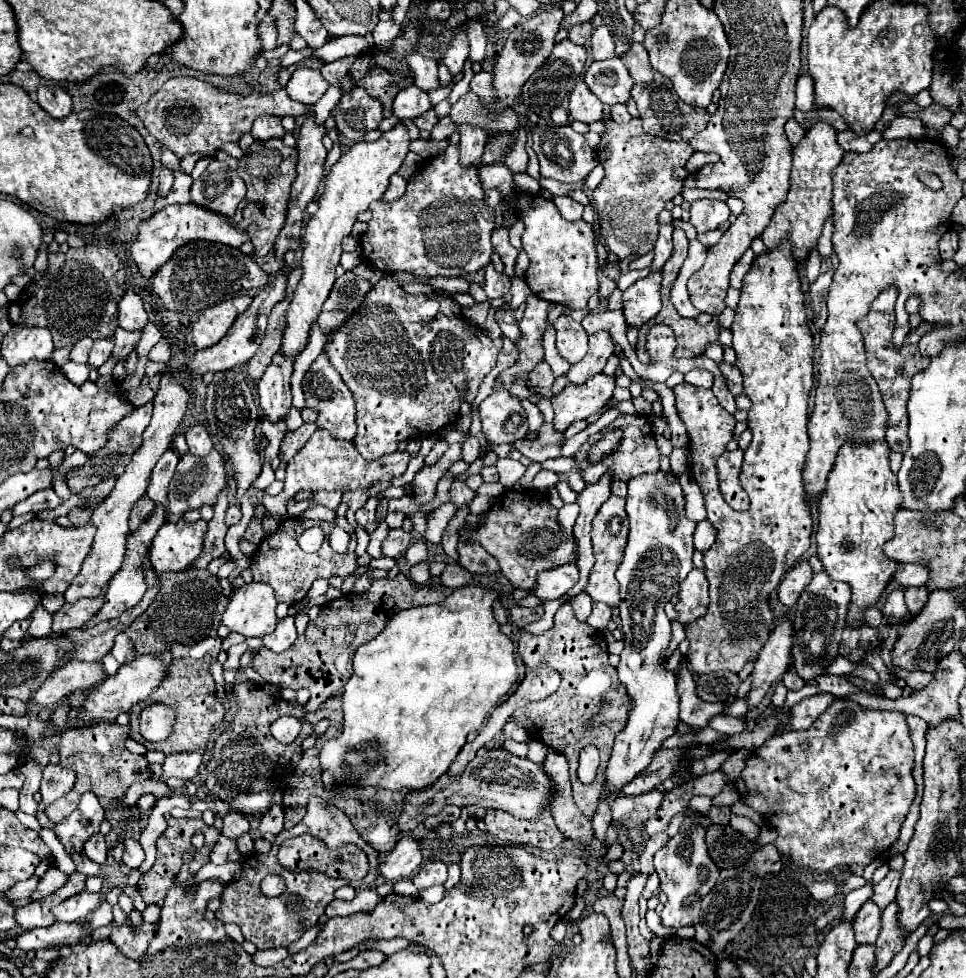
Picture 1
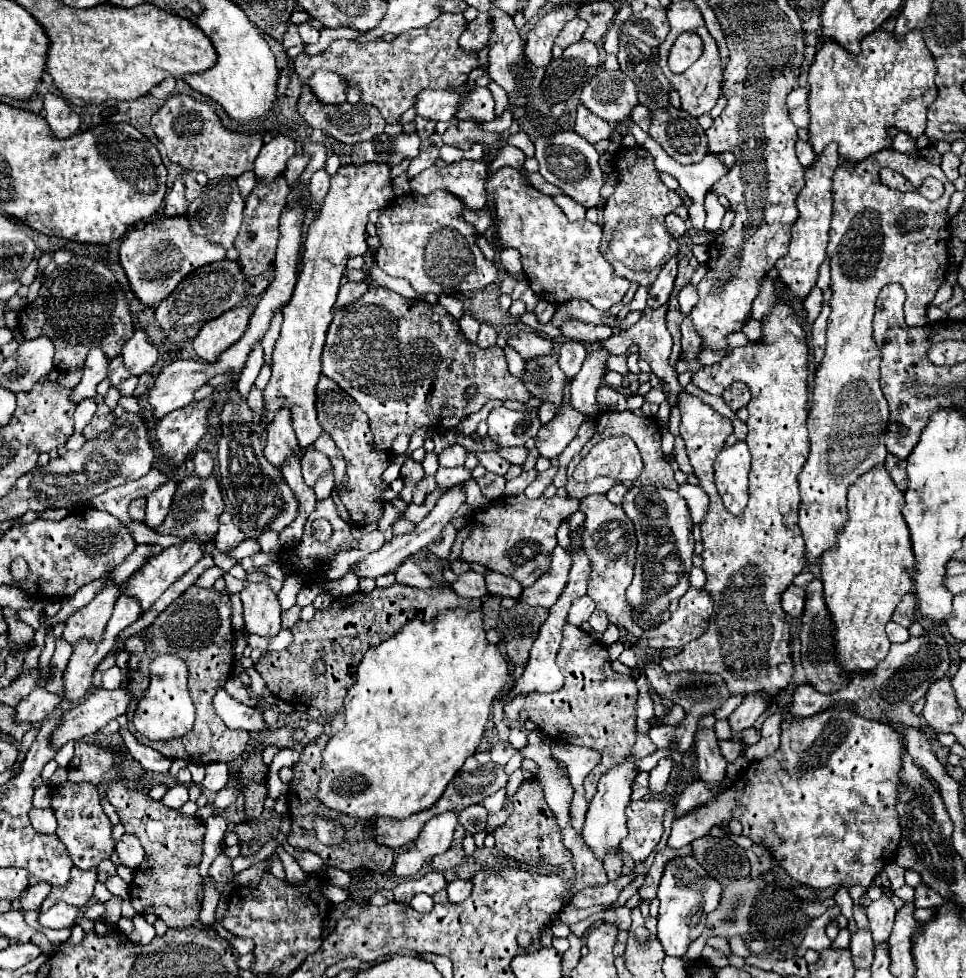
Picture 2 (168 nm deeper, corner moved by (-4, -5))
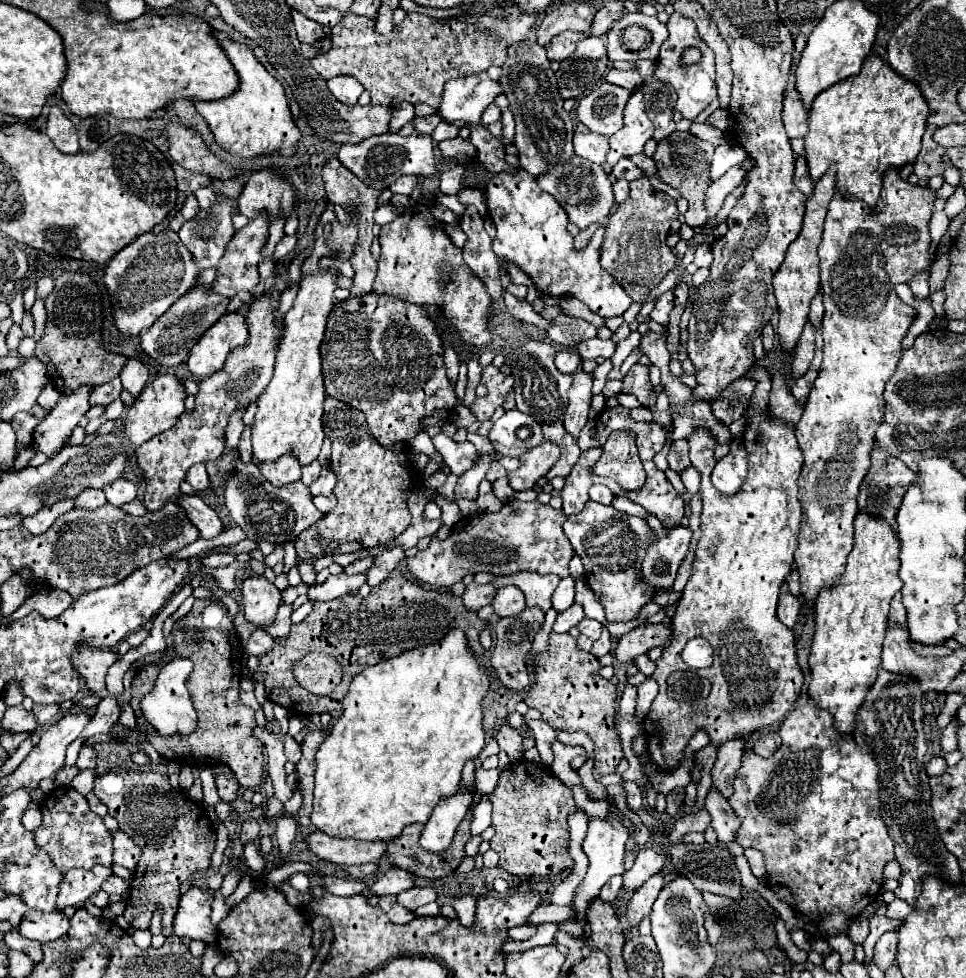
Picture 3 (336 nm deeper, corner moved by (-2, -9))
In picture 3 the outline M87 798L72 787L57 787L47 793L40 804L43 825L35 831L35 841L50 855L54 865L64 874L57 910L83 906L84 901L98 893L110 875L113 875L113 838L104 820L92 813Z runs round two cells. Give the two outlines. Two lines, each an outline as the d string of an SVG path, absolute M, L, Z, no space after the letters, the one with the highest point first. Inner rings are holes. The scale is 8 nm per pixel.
M57 787L40 804L43 825L35 831L35 841L50 855L63 873L71 869L92 869L95 865L112 867L113 838L104 820L92 813L87 798L72 787Z
M100 865L88 870L74 868L67 871L62 880L61 892L57 897L57 910L83 906L86 899L100 891L103 882L110 875L113 875L112 869Z

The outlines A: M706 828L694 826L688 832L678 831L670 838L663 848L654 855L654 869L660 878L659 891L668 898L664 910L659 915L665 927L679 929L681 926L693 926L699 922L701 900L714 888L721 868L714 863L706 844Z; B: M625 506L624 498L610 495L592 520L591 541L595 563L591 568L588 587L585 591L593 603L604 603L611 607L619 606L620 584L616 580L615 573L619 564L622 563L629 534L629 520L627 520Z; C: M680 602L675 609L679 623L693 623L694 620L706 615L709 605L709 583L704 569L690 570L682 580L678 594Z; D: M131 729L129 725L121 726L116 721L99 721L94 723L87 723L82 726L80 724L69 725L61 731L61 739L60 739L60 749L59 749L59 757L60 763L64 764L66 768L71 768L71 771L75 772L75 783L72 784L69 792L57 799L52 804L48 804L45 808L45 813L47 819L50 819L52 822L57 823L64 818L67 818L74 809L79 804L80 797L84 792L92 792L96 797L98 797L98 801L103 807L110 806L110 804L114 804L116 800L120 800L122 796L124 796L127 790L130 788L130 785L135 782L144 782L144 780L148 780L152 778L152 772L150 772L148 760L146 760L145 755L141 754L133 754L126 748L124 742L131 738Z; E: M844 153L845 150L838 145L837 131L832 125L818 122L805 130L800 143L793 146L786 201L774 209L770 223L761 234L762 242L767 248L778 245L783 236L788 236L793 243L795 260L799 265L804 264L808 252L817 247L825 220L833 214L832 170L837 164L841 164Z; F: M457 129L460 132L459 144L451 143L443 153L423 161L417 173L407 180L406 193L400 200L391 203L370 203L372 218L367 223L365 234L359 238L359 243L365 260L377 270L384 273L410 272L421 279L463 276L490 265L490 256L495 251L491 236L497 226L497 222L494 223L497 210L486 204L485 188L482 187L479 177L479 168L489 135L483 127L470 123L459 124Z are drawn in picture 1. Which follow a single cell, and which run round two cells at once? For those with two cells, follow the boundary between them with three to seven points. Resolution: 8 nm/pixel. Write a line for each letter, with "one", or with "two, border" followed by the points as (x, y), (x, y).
A: one
B: one
C: one
D: one
E: one
F: two, border (459, 144), (459, 161), (464, 166), (480, 165)

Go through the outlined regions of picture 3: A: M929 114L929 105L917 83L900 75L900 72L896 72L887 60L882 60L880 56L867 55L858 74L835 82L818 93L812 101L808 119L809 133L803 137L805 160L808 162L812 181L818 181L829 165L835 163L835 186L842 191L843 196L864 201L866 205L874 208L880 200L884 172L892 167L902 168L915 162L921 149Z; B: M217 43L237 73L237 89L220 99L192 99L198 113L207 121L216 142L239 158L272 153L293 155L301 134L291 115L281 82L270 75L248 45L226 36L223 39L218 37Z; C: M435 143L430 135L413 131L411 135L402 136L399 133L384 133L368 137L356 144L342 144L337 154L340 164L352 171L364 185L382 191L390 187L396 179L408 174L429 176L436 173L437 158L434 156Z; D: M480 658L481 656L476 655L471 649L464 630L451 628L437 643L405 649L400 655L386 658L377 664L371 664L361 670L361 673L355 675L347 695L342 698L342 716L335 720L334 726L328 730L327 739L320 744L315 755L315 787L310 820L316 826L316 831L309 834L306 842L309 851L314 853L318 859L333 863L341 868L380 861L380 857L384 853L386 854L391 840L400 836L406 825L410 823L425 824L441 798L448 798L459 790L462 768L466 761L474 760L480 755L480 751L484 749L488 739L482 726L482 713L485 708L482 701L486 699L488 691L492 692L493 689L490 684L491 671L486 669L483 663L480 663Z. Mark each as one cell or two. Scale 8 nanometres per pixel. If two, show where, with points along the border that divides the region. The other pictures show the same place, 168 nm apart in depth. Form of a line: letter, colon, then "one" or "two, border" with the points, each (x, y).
A: one
B: one
C: one
D: two, border (316, 830), (341, 838), (391, 839)

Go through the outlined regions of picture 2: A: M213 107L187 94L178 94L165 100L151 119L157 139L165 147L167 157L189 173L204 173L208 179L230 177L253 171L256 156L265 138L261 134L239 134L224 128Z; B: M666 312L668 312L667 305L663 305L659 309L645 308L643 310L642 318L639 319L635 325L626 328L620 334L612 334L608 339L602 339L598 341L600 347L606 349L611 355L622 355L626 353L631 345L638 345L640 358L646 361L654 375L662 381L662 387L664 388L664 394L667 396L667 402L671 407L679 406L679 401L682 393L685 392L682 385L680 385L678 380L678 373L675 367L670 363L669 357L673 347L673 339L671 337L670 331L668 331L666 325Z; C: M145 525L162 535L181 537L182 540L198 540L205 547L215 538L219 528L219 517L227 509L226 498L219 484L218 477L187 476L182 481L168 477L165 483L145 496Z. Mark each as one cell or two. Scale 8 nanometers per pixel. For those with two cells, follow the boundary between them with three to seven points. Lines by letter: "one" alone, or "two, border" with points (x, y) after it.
A: one
B: one
C: two, border (179, 481), (167, 513), (155, 530)

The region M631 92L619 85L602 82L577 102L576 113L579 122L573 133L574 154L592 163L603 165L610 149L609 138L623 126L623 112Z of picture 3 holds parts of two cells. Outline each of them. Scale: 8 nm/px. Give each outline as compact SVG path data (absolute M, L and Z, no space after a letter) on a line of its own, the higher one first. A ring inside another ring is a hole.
M602 82L577 102L579 122L593 133L610 138L623 126L623 112L630 95L624 87Z
M581 122L575 124L573 133L574 154L592 163L603 165L606 162L609 147L609 137L601 133L593 133Z

